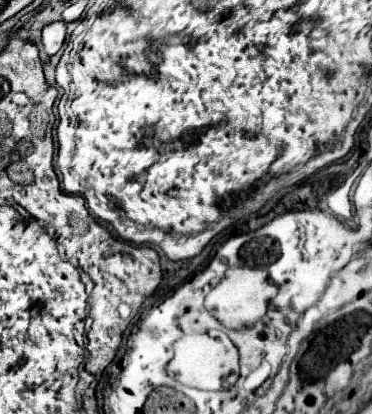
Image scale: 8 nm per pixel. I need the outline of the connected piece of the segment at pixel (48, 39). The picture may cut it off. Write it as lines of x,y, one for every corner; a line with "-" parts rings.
53,22
53,24
47,24
43,28
41,46
43,46
47,56
53,56
55,52
59,52
59,48
65,42
65,32
67,32
67,24
65,22

